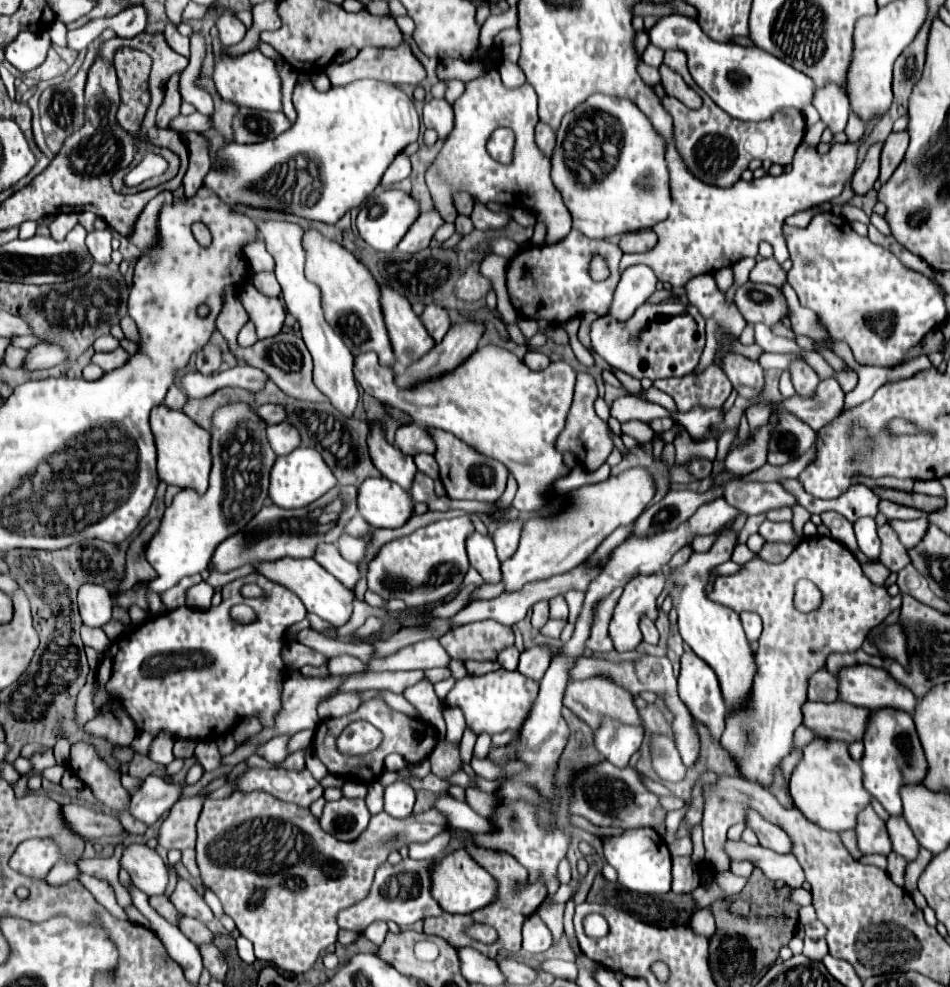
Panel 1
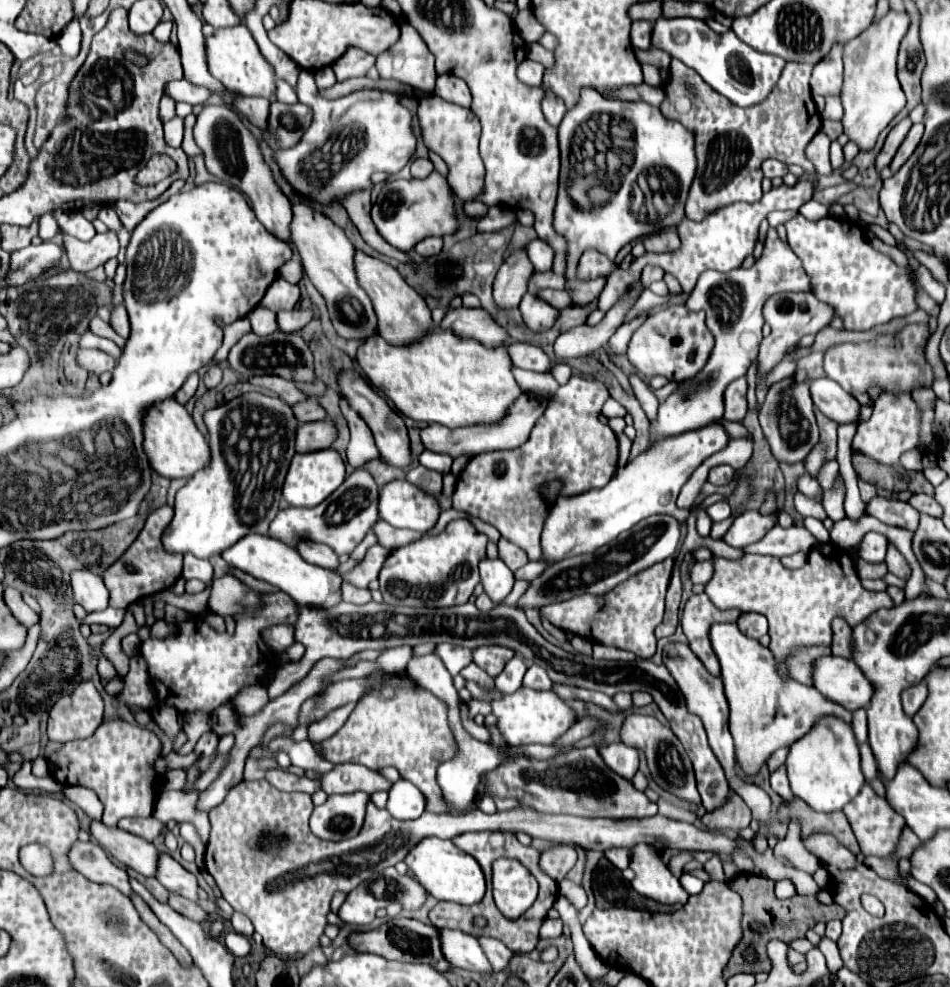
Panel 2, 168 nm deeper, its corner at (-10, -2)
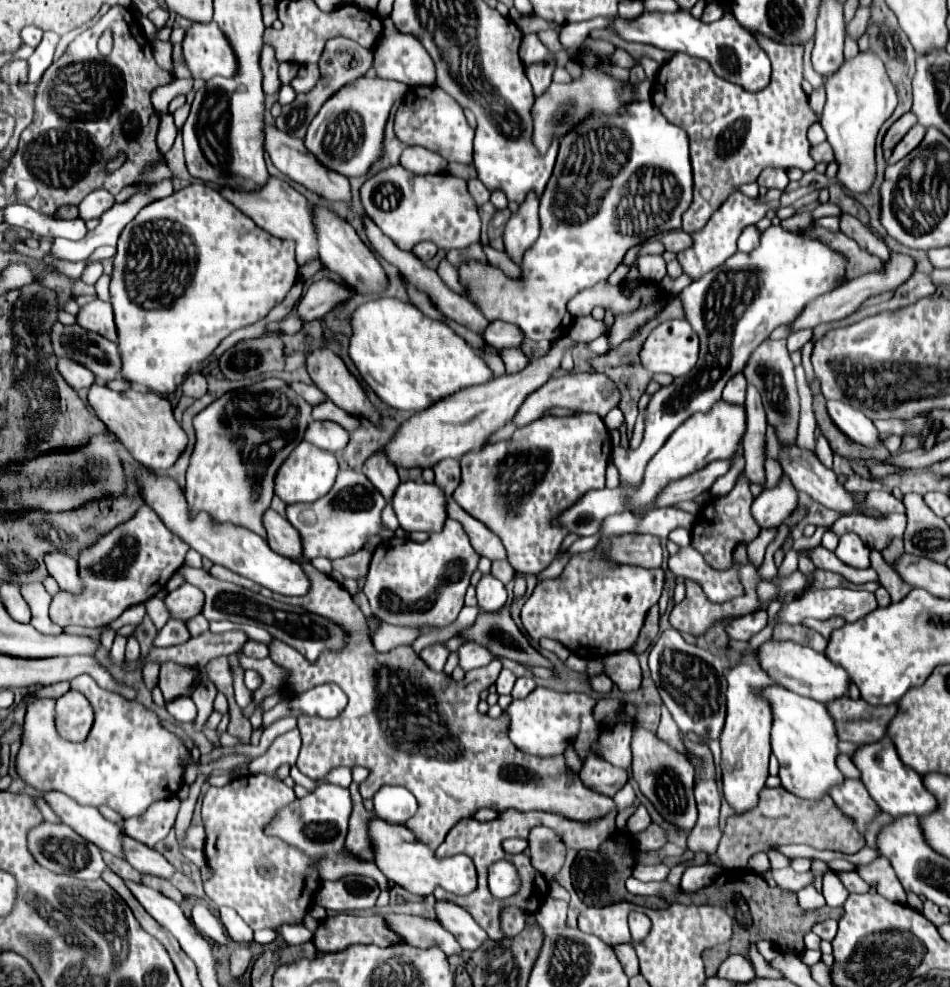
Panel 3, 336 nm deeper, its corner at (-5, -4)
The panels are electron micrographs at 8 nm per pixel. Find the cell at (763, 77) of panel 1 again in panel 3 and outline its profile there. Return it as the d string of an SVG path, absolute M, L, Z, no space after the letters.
M644 11L640 17L630 19L630 21L616 17L610 23L610 29L624 41L648 43L658 49L702 57L714 67L714 71L718 71L718 75L722 75L724 79L730 79L732 83L746 87L748 91L760 91L770 81L768 55L758 47L756 39L742 25L736 23L732 11L726 11L726 15L720 21L710 23L710 25L692 17L690 11L676 11L676 13Z

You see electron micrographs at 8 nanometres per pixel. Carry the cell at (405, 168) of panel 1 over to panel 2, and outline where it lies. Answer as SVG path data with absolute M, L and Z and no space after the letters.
M415 159L411 163L411 177L425 179L433 171L433 163L429 159Z

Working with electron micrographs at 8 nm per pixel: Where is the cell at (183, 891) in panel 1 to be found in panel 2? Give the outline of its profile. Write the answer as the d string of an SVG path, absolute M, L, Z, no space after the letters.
M163 853L163 861L159 861L159 877L157 881L167 887L171 893L177 893L193 903L199 901L197 897L197 891L199 891L199 885L197 885L197 879L193 873L189 873L185 867L181 867L175 859L171 859L169 855Z

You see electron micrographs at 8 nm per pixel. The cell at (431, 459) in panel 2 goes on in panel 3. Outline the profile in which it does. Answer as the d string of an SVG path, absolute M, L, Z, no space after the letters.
M444 459L440 461L436 467L434 467L434 473L436 473L436 485L444 489L446 495L452 495L454 489L458 487L460 483L460 463L456 459Z

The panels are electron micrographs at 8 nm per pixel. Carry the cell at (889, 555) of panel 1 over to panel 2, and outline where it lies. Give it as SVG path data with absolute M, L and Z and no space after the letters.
M889 545L885 563L887 563L889 571L891 571L893 575L897 575L897 577L903 577L903 579L907 579L907 577L911 575L911 565L907 563L907 559L905 559L905 557L899 553L899 549L897 549L895 545Z

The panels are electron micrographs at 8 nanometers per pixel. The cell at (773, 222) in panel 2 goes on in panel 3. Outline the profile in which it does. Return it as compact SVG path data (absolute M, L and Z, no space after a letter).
M833 203L820 204L811 211L811 215L814 221L821 217L840 216L841 214L842 210L840 207L838 207L838 205L834 205Z

